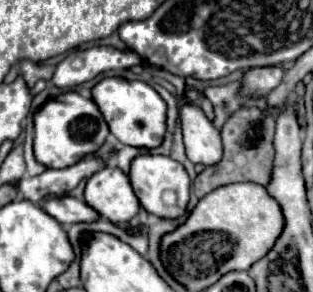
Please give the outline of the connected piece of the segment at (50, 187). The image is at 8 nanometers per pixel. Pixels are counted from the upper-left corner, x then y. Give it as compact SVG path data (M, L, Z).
M87 156L81 162L63 168L63 170L45 170L43 174L35 178L21 178L17 182L17 188L21 192L21 198L31 202L41 202L45 196L65 196L77 184L89 176L93 176L97 170L101 170L105 164L97 156Z

